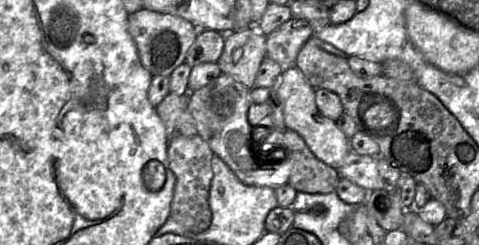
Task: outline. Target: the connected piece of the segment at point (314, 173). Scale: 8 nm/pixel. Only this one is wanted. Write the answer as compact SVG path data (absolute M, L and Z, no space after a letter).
M284 129L285 144L292 152L293 167L289 184L297 191L309 194L334 192L340 175L336 169L319 160L295 131Z

